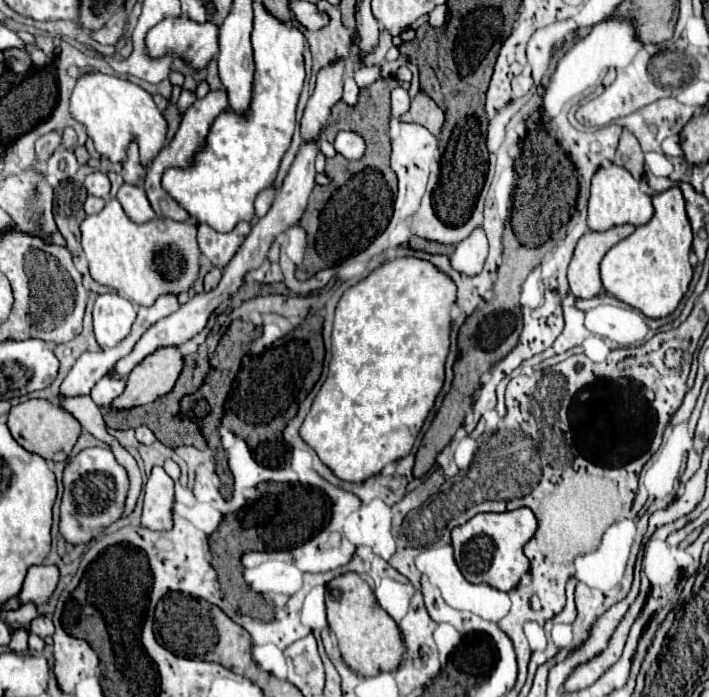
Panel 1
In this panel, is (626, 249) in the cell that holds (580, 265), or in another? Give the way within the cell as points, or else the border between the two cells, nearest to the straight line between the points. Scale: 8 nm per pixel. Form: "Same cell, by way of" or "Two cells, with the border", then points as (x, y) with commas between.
Two cells, with the border (602, 286), (599, 266), (603, 256), (615, 244), (630, 236), (636, 227)

